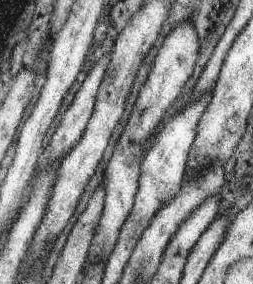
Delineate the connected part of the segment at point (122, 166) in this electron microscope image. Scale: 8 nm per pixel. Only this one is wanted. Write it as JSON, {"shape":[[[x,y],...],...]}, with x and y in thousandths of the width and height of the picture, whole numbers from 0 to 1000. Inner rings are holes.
{"shape":[[[751,60],[704,74],[696,92],[652,127],[628,190],[605,215],[593,261],[542,335],[530,380],[514,394],[514,415],[498,423],[482,479],[466,486],[466,500],[451,514],[443,556],[419,577],[419,606],[411,606],[411,634],[403,634],[407,651],[419,655],[415,739],[403,746],[399,782],[387,785],[383,824],[372,827],[340,930],[411,923],[411,937],[423,937],[427,912],[447,894],[451,870],[462,866],[482,799],[498,771],[510,768],[538,711],[573,504],[625,447],[656,387],[688,366],[727,299],[751,282],[779,222],[787,176],[791,130],[775,106],[771,74]]]}

